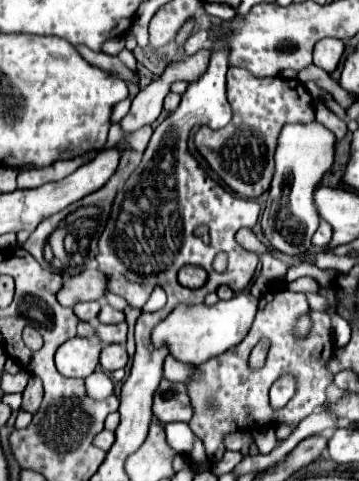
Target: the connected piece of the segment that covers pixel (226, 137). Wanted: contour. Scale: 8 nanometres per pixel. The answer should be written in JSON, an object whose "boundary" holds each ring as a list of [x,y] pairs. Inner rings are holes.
{"boundary":[[[229,67],[227,73],[227,101],[233,109],[233,119],[217,131],[201,127],[195,135],[199,153],[207,159],[211,169],[245,199],[257,199],[269,189],[273,177],[273,153],[277,133],[287,121],[313,121],[315,105],[307,87],[299,79],[263,77],[257,79],[245,69]],[[251,131],[251,135],[247,135]]]}

